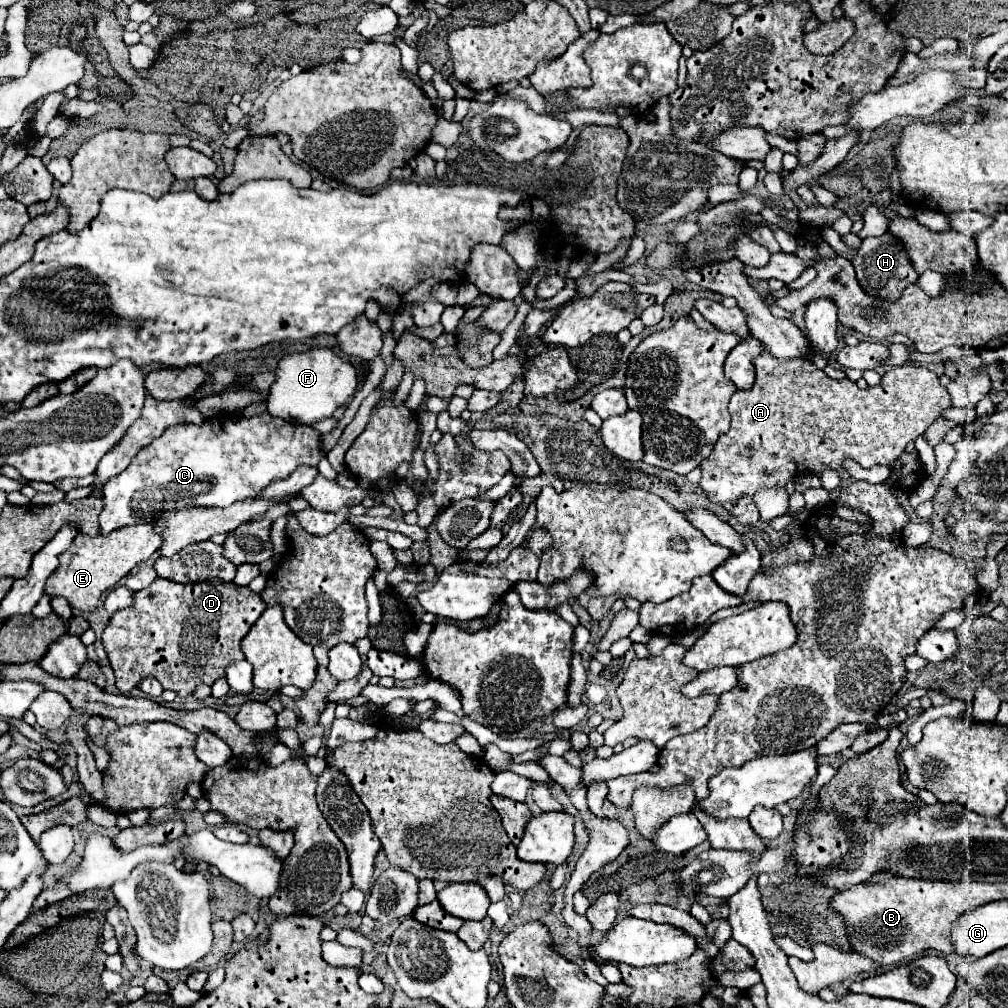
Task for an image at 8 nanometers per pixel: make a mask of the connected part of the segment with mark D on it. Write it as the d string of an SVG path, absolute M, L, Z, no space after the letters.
M155 579L149 589L133 593L133 605L117 611L109 625L103 631L103 647L107 651L109 663L117 677L117 689L123 695L129 695L133 687L139 685L143 677L157 677L163 689L171 689L181 697L191 695L199 683L213 685L219 677L225 675L225 665L231 661L243 659L241 639L249 633L251 625L265 611L265 601L259 593L253 593L249 587L223 581L205 581L181 585L169 579Z

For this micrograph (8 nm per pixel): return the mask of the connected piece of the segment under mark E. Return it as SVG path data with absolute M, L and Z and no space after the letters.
M157 519L151 523L141 525L129 525L123 529L117 529L109 535L85 535L79 533L73 539L73 545L61 553L59 567L55 569L53 577L49 577L45 585L47 595L63 595L71 607L77 607L81 611L93 611L99 605L101 595L111 589L119 579L123 579L133 567L147 561L159 547L161 547L161 533L157 531Z

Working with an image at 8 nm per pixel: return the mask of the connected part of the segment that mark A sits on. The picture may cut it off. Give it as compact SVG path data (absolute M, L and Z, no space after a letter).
M765 351L761 357L755 359L755 371L757 371L757 377L755 377L755 385L751 389L745 389L745 391L737 391L731 401L729 401L729 413L731 413L731 429L729 433L725 433L725 437L721 437L721 441L717 441L713 453L701 463L701 469L703 469L703 477L699 481L699 487L709 495L709 499L713 503L719 503L721 507L725 507L729 513L733 513L737 517L739 523L745 523L745 525L755 525L759 521L759 511L753 503L753 493L761 487L775 487L775 485L785 485L789 477L797 473L817 473L819 469L823 467L831 467L831 469L839 469L841 467L841 461L845 457L853 457L859 465L863 465L865 469L873 467L873 465L891 465L907 447L909 441L915 441L939 415L943 409L947 409L951 405L951 397L947 393L947 389L941 385L939 381L939 375L927 367L917 367L917 365L901 365L901 367L893 367L891 371L887 371L881 379L881 385L875 385L875 387L867 387L867 389L859 389L853 381L849 379L831 379L827 377L821 369L817 369L813 363L799 363L799 361L777 361L769 351Z

